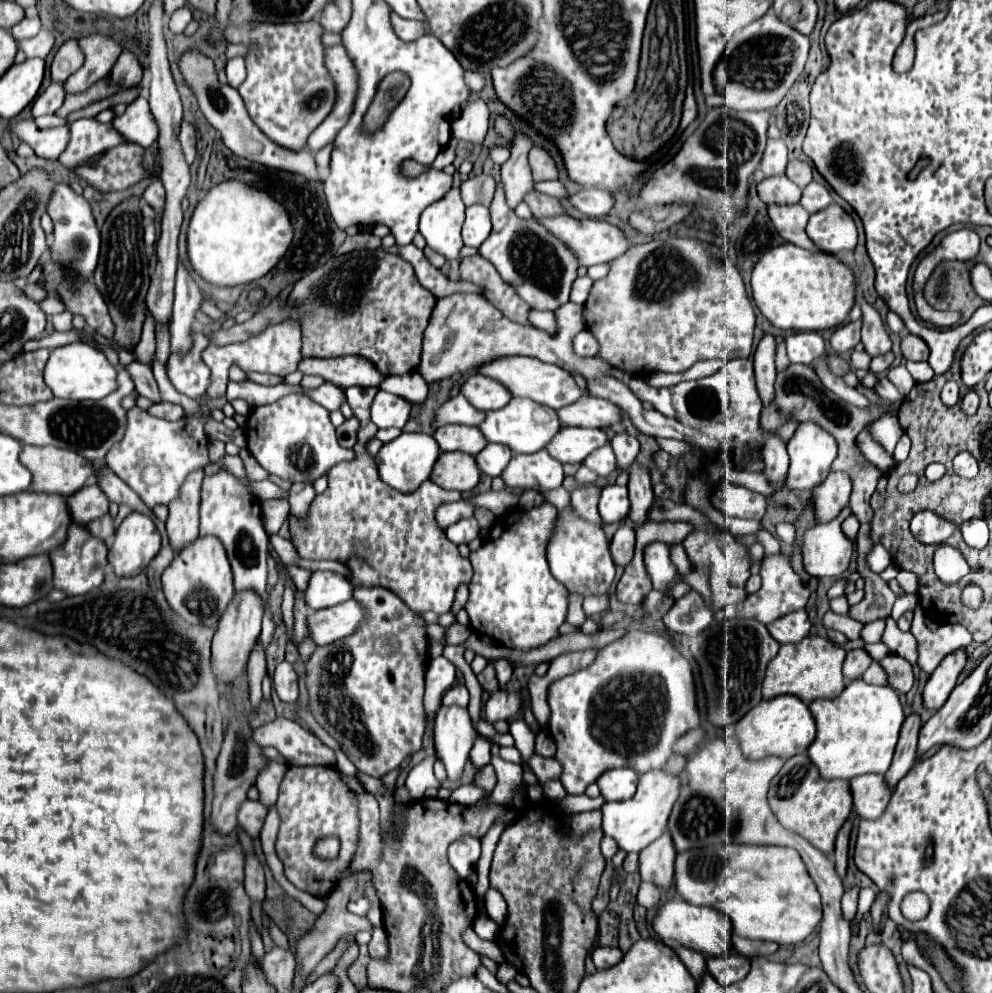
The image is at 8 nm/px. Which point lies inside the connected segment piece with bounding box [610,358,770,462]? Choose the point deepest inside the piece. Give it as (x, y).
(726, 405)

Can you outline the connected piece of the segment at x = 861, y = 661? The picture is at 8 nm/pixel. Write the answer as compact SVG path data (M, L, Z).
M856 648L856 650L850 650L846 654L846 660L844 660L844 678L850 682L850 680L856 680L856 678L862 678L862 674L866 672L866 668L872 664L872 658L862 650L862 648Z

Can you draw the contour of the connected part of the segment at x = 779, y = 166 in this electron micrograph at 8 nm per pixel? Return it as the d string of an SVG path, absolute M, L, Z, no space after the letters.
M768 138L768 146L764 150L764 158L760 162L760 168L766 176L776 176L780 172L786 170L786 162L788 162L788 150L786 150L786 144L778 138L778 140L772 140Z

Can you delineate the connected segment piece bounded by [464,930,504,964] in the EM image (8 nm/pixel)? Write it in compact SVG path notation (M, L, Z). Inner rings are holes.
M466 930L466 932L464 932L464 942L466 942L474 952L488 956L488 958L494 960L496 964L502 964L502 962L504 962L504 954L500 952L500 946L498 946L496 942L492 942L492 940L482 940L482 938L480 938L476 932L472 932L472 930Z

